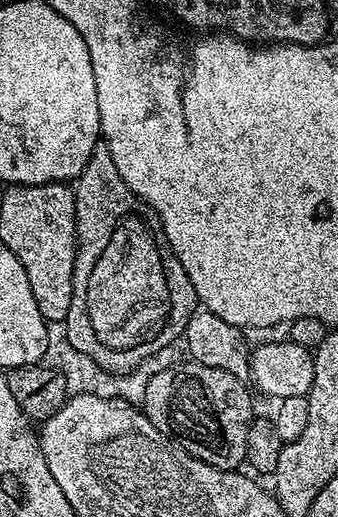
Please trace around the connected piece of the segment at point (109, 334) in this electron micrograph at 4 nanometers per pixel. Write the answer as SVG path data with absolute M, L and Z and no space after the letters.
M98 143L87 159L87 167L72 186L77 224L77 258L73 268L71 311L65 316L67 339L75 351L83 351L108 373L129 373L141 361L155 356L159 350L174 344L184 334L199 302L187 271L167 243L167 235L157 212L123 183L123 175L115 171L115 159L104 143Z

